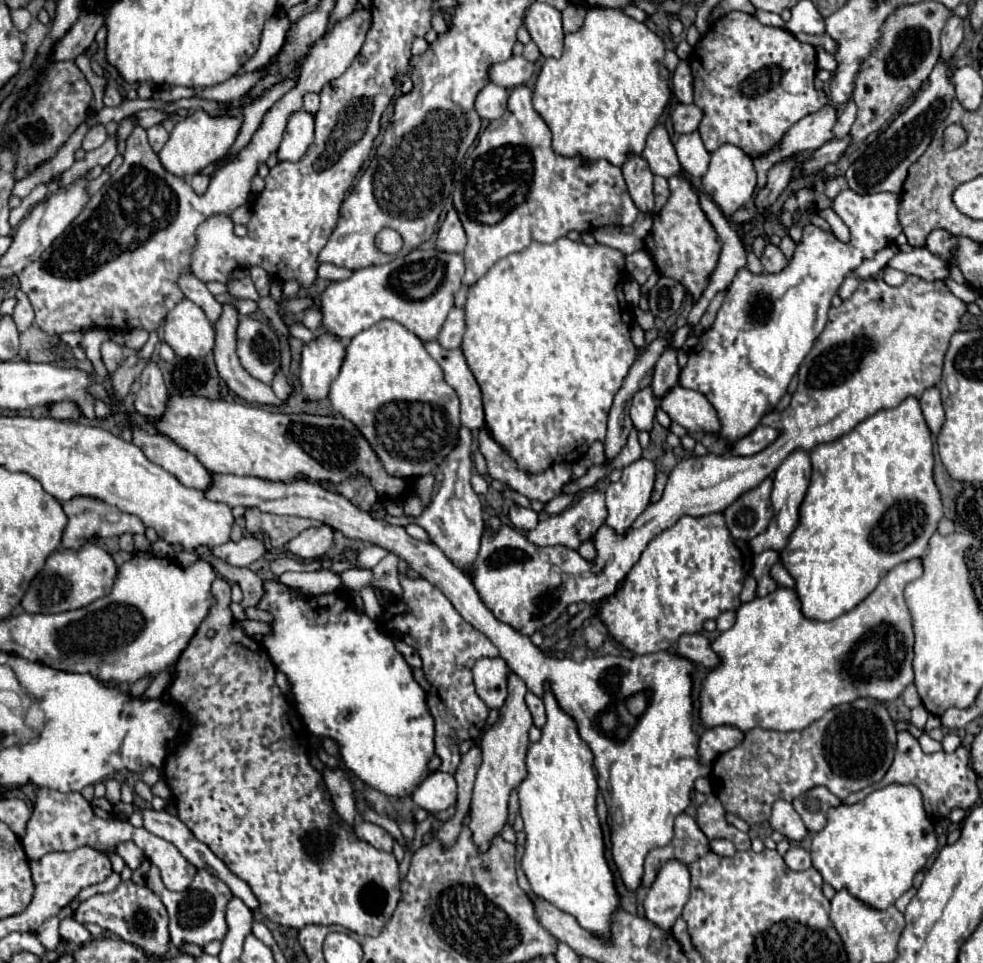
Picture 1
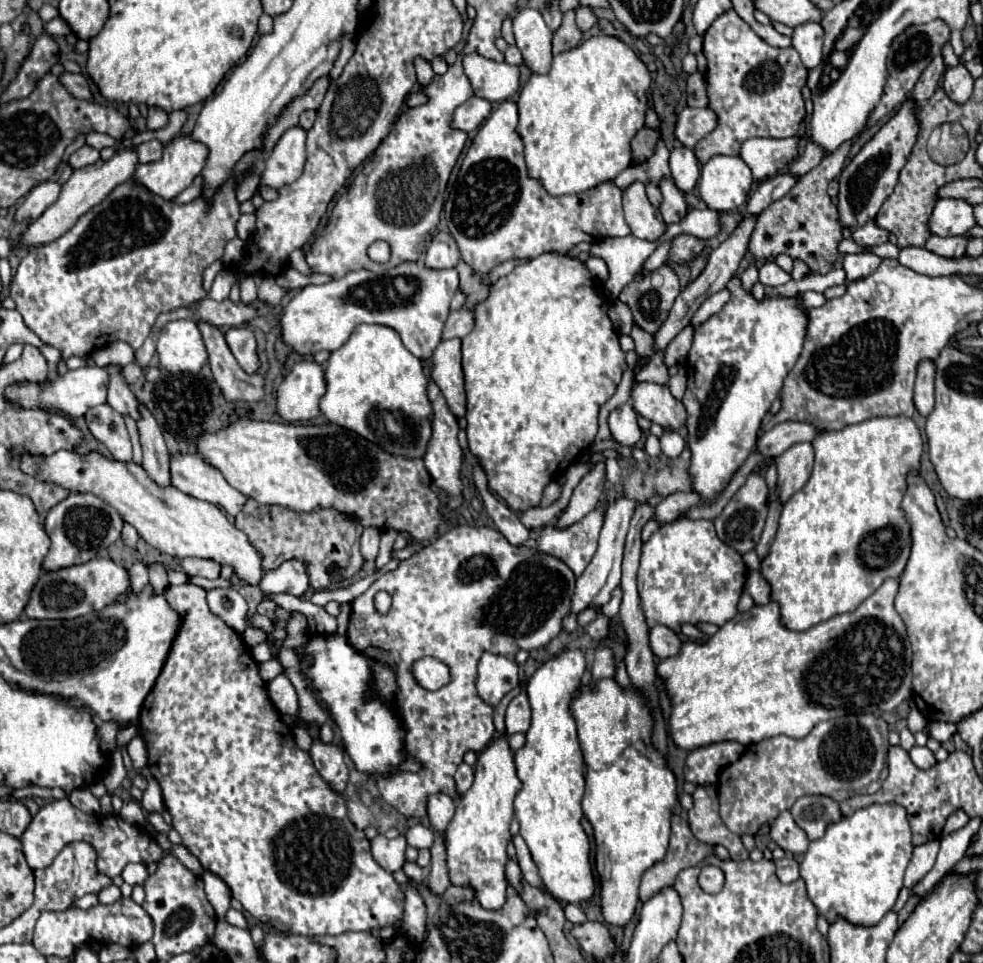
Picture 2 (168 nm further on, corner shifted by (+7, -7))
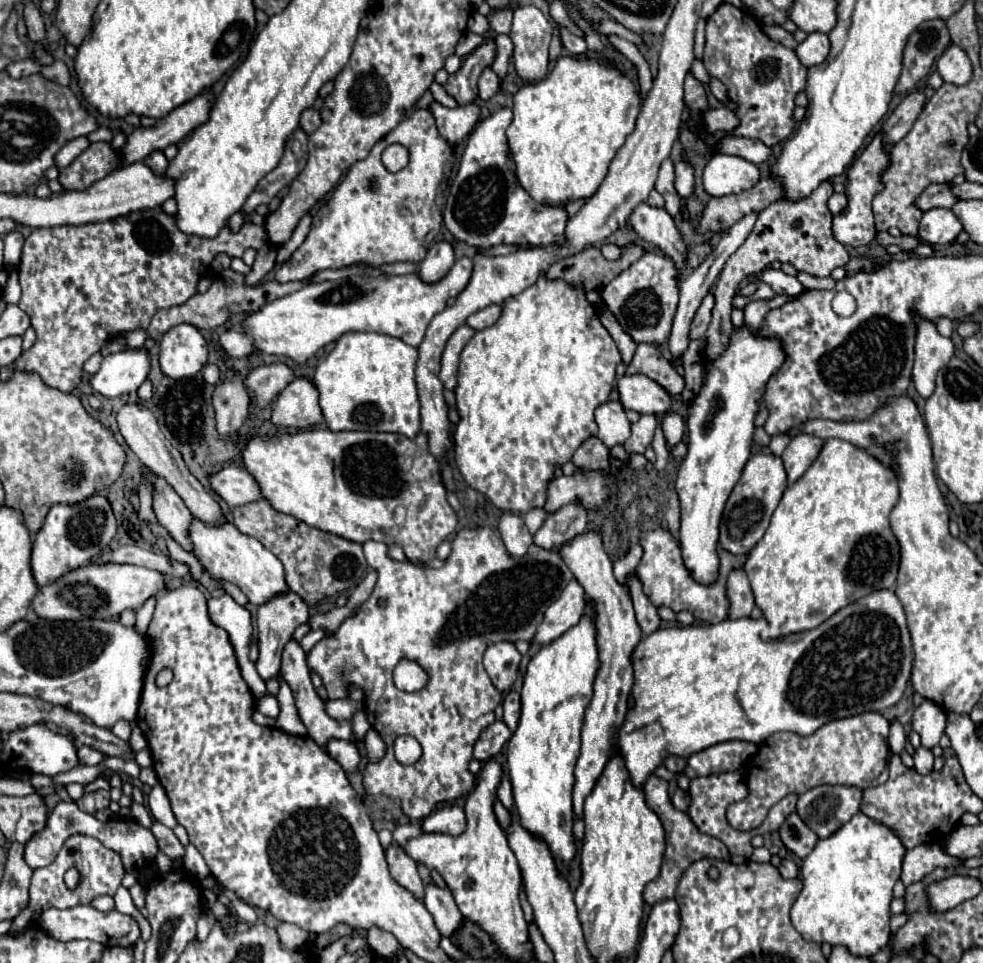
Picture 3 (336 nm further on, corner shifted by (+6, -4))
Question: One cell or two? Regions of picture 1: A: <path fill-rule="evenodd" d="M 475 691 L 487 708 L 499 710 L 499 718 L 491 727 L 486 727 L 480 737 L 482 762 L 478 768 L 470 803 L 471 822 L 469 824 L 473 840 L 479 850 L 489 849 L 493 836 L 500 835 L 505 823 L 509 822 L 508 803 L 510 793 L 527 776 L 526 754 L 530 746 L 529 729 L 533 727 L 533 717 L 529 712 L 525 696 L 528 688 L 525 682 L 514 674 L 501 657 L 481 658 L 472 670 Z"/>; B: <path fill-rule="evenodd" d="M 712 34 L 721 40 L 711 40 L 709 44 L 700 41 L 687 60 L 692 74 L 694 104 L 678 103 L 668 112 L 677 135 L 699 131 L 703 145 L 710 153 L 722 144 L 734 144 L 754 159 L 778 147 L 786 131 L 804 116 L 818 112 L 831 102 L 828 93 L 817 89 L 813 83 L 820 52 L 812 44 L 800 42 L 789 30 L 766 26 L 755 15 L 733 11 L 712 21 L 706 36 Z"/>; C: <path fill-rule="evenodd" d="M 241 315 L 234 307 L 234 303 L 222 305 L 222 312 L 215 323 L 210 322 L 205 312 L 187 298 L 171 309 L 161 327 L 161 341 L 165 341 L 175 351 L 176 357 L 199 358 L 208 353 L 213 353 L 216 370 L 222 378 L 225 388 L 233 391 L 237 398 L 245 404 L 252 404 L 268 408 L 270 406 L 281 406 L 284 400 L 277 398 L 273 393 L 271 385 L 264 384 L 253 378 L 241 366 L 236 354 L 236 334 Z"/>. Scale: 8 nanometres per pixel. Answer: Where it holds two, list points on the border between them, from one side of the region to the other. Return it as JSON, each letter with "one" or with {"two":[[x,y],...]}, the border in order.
{"A":{"two":[[511,671],[506,677],[506,697],[499,709]]},"B":{"two":[[694,102],[702,112],[697,127],[698,130]]},"C":{"two":[[214,323],[214,346],[211,350],[212,352]]}}

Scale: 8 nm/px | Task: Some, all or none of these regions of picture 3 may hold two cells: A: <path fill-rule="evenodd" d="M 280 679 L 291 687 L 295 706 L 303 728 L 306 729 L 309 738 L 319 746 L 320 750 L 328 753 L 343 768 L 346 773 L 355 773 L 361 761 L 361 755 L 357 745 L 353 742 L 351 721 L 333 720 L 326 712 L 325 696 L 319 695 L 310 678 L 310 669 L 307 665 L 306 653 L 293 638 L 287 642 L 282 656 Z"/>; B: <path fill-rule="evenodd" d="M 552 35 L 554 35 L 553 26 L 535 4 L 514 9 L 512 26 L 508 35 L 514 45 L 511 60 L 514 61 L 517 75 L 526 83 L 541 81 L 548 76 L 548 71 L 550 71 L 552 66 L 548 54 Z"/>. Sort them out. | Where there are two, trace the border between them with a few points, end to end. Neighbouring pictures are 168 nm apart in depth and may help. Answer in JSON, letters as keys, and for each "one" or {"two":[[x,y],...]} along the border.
{"A":{"two":[[351,740],[334,739],[326,746],[327,752]]},"B":"one"}

